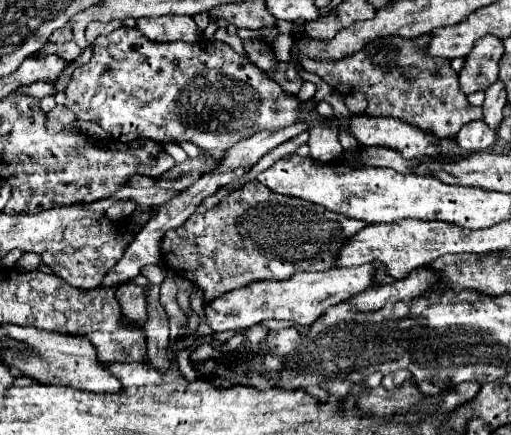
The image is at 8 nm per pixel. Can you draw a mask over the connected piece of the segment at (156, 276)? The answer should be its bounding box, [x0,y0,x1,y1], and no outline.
[141,265,166,285]

